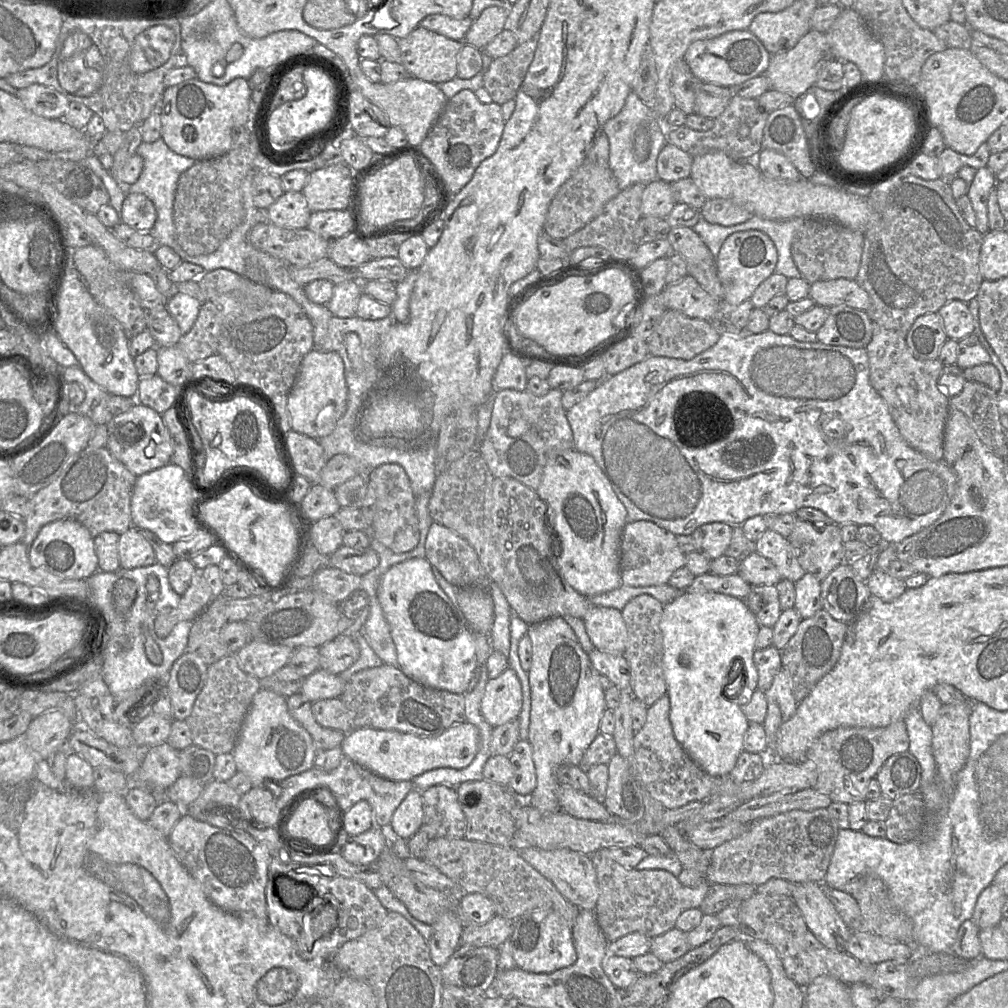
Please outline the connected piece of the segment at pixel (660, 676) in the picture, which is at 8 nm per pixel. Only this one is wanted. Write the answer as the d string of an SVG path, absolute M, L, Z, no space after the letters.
M639 595L630 600L621 610L627 628L627 643L623 658L630 670L629 691L633 698L646 706L652 706L667 693L663 669L663 635L660 629L664 605L650 595Z

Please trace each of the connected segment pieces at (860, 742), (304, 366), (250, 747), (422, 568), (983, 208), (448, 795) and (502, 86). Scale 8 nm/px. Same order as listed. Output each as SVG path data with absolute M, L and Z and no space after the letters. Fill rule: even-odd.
M905 720L886 727L838 727L824 732L809 748L807 759L814 762L817 781L814 789L827 795L832 802L851 804L866 801L869 781L892 755L908 751L909 737Z
M311 349L303 358L290 390L287 409L291 430L314 439L329 435L342 417L347 405L344 363L335 351Z
M262 688L253 697L231 753L237 771L247 775L253 787L307 771L316 756L312 738L290 714L287 698Z
M413 558L391 566L379 581L378 599L390 626L401 671L422 685L465 694L476 666L475 641L459 606L450 600L435 580L430 562L426 558Z
M986 166L977 169L968 187L967 196L971 201L976 215L975 229L982 235L989 231L987 201L989 192L996 186L996 183L995 174Z
M436 785L422 791L423 829L430 839L462 839L466 818L458 801L455 787Z
M532 38L526 42L519 43L508 54L492 59L489 68L483 71L483 87L490 94L492 102L502 105L515 98L533 60L536 46L537 38Z

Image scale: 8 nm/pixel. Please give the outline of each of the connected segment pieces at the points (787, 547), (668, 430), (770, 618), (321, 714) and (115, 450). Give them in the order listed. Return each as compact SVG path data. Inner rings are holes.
M767 528L755 544L756 552L775 565L781 579L788 579L795 583L806 573L798 562L788 539L779 533Z
M766 330L760 334L752 334L745 331L743 337L735 337L729 334L722 334L717 343L708 350L700 353L691 360L681 360L666 357L648 356L645 360L615 374L613 376L605 376L583 400L573 405L566 411L566 417L573 433L574 449L592 456L607 477L614 493L624 505L627 516L626 522L632 523L635 521L645 520L655 523L660 528L663 528L674 535L691 535L697 528L702 525L714 522L726 523L731 526L741 526L746 520L766 514L787 514L795 512L803 507L812 507L824 512L837 525L845 523L854 523L858 526L869 524L872 525L881 535L882 539L891 543L897 544L903 539L921 531L922 529L934 523L945 511L954 494L956 475L947 462L942 459L939 461L932 461L924 455L913 449L902 437L897 428L885 400L873 388L870 383L870 367L868 354L865 348L852 348L847 346L833 346L826 345L819 341L816 342L799 342L793 339L790 335L777 335L770 330Z
M751 585L751 591L743 600L754 614L757 623L773 628L782 609L776 585Z
M341 698L323 699L312 703L312 714L318 724L348 734L353 729L351 716Z
M136 401L127 412L113 416L106 426L106 448L136 477L171 462L173 448L170 433L162 421L161 414L153 409Z

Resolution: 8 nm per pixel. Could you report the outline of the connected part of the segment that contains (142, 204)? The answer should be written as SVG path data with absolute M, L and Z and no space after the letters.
M126 192L121 222L141 232L150 232L157 219L153 202L144 194Z

